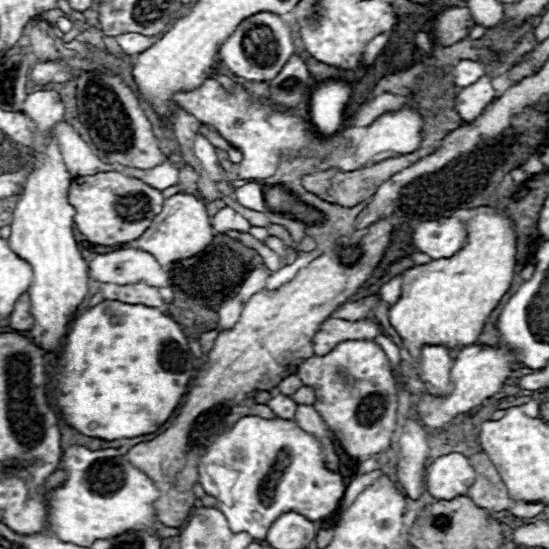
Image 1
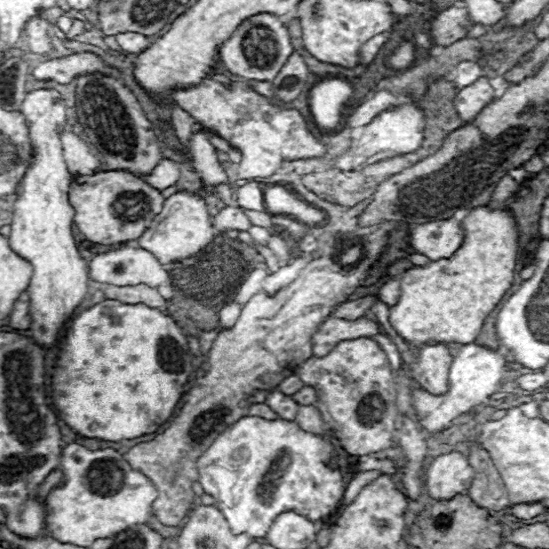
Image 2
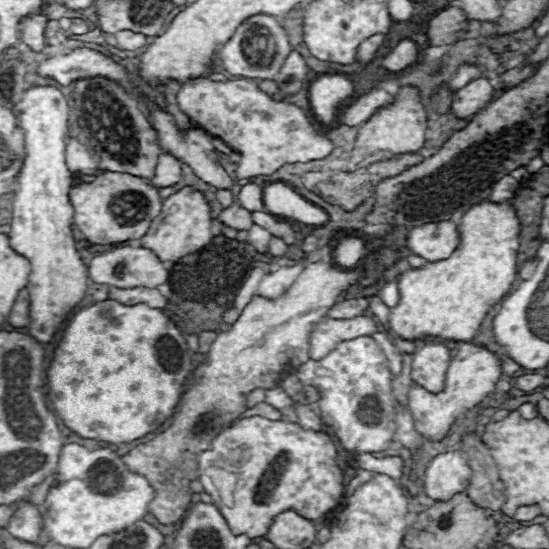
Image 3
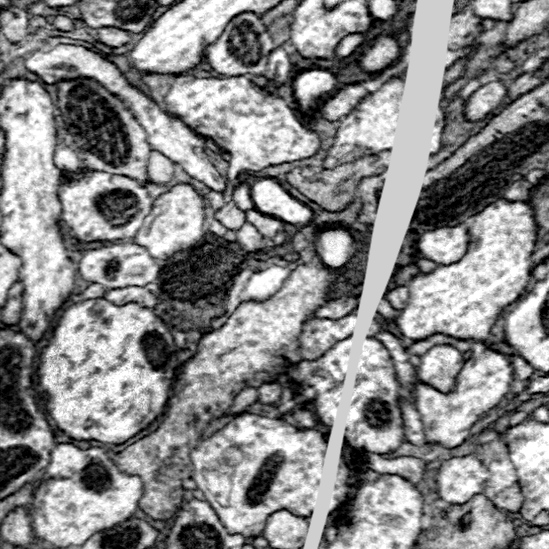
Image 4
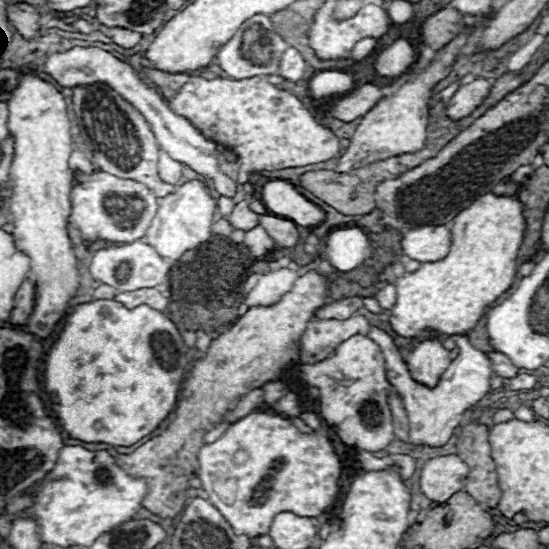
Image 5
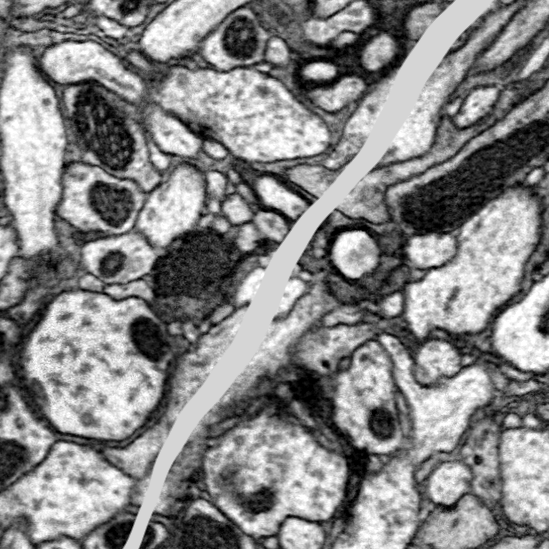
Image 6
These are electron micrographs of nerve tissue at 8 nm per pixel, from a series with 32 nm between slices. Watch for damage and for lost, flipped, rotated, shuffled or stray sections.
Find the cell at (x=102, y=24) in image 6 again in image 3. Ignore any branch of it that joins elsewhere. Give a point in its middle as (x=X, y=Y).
(x=131, y=42)

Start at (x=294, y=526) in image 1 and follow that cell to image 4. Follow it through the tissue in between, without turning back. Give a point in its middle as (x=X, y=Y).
(x=285, y=532)

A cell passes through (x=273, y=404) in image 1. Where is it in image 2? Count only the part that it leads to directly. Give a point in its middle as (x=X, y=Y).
(x=283, y=405)

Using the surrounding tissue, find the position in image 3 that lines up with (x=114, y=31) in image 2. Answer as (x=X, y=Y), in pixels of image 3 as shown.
(x=114, y=31)

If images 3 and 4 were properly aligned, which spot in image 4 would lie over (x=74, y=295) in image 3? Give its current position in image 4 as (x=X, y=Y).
(x=65, y=294)

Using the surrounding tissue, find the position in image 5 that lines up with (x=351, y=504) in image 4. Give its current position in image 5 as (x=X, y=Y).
(x=343, y=503)

